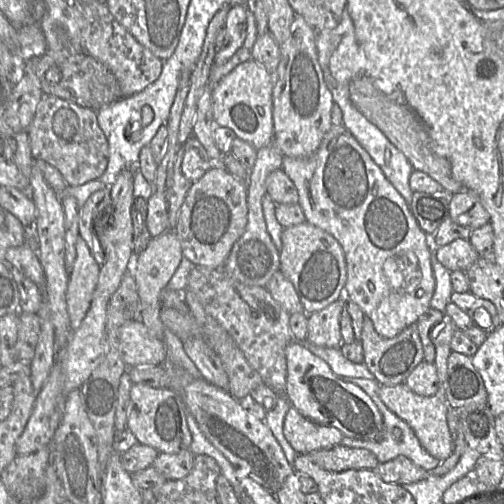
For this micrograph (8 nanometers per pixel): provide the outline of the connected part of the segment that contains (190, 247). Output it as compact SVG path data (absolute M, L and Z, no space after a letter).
M213 165L200 179L193 182L180 208L174 229L183 256L194 265L222 269L233 245L242 236L247 225L247 186L222 165Z

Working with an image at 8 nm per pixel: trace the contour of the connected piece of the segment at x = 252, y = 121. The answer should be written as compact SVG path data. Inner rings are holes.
M254 59L237 65L211 92L212 113L216 125L231 129L237 138L248 142L256 150L272 143L273 86L273 74Z

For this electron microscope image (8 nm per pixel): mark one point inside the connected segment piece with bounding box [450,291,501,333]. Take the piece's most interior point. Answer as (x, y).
(483, 313)

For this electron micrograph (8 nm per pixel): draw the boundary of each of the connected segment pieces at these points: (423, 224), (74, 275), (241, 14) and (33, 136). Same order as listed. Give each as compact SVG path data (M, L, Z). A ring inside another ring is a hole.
M447 191L425 193L413 192L410 210L421 230L435 233L449 213L450 193Z
M80 236L76 240L76 258L69 273L66 304L71 330L76 330L84 319L96 288L100 265Z
M235 4L227 13L224 24L225 37L222 46L216 51L214 65L221 65L230 59L243 46L247 29L246 4Z
M44 95L26 132L33 159L45 161L55 167L68 186L83 185L99 179L107 167L108 142L98 125L97 111L91 108Z

